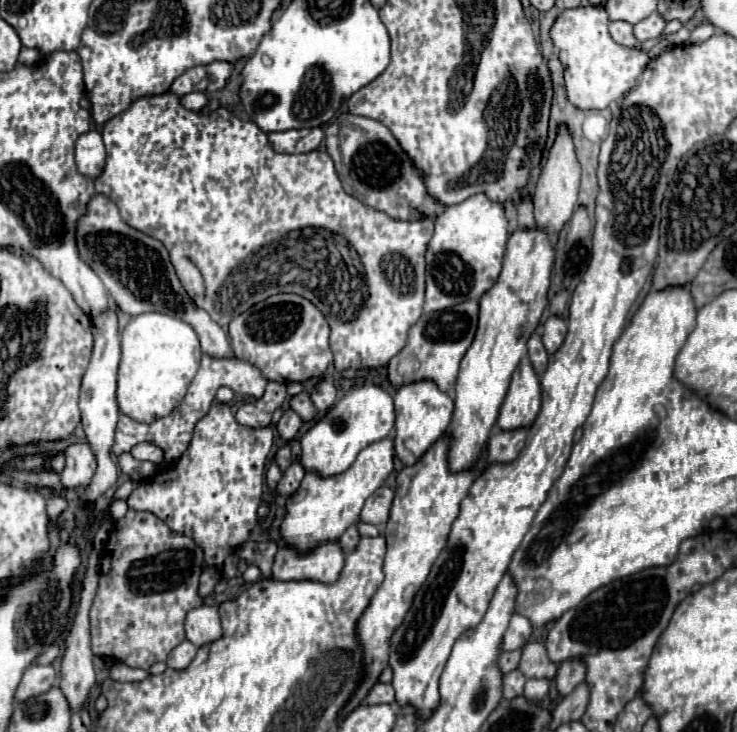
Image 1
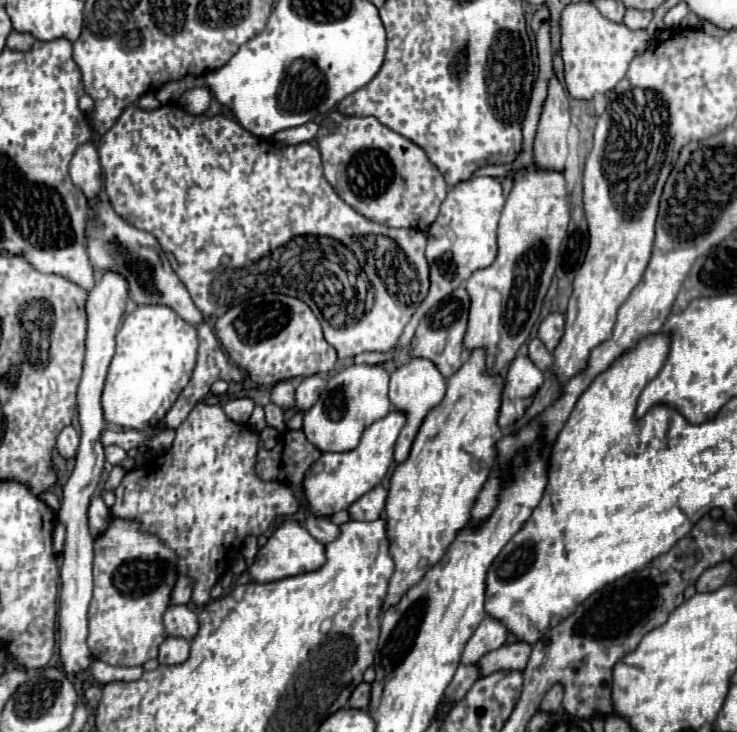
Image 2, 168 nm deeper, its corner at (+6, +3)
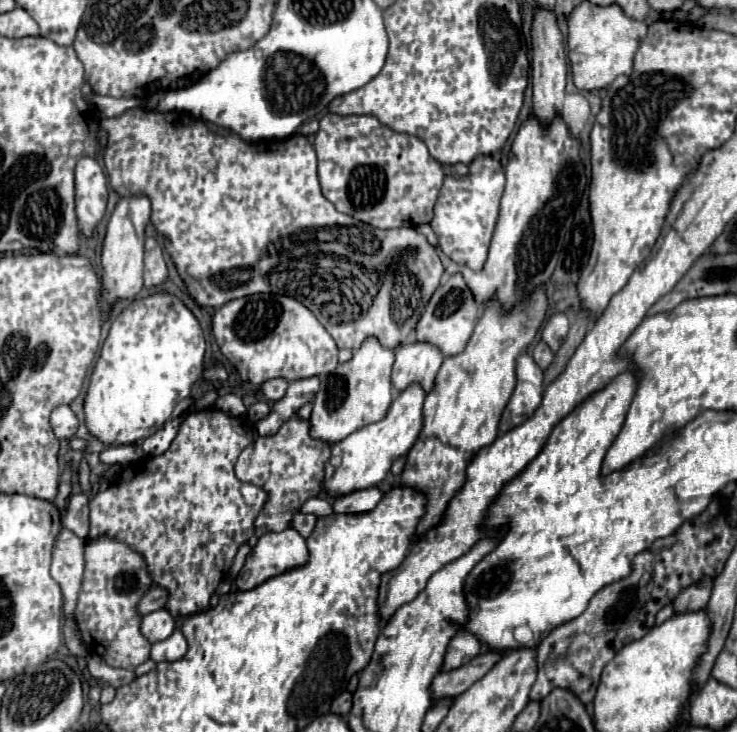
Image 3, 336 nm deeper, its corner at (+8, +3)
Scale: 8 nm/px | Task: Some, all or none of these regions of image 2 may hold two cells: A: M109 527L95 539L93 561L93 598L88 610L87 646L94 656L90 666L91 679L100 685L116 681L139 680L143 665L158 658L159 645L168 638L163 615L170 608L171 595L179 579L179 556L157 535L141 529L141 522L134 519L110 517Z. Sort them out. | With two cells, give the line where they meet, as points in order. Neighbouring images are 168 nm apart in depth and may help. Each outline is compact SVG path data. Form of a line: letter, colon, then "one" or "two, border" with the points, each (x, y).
A: two, border (94, 659), (100, 659), (112, 665), (142, 667)

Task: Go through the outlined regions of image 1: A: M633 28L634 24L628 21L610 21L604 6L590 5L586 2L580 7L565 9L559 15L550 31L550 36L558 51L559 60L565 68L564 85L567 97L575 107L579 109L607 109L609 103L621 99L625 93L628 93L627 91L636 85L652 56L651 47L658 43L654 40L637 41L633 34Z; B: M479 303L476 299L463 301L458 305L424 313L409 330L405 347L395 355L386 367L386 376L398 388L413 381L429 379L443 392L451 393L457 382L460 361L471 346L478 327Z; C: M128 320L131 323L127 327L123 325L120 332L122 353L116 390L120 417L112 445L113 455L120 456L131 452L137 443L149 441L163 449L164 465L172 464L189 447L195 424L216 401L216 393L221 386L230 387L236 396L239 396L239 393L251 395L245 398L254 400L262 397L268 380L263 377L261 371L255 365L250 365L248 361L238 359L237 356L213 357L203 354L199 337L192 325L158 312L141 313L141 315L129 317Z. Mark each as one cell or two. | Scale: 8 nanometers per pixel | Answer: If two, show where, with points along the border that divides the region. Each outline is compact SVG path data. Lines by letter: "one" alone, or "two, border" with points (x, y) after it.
A: two, border (610, 21), (607, 25), (608, 32), (616, 42), (625, 45), (636, 45), (650, 53)
B: one
C: two, border (204, 354), (184, 396), (168, 414), (150, 422), (140, 422), (120, 414)

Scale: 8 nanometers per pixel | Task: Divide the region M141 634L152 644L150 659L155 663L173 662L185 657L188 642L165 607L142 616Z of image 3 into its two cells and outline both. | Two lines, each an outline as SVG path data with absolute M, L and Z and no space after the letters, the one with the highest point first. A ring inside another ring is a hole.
M165 607L142 616L140 630L150 644L165 640L173 634L178 627L178 621L172 618Z
M177 627L171 636L152 644L150 659L155 663L181 660L181 658L185 657L187 649L188 642L181 629Z

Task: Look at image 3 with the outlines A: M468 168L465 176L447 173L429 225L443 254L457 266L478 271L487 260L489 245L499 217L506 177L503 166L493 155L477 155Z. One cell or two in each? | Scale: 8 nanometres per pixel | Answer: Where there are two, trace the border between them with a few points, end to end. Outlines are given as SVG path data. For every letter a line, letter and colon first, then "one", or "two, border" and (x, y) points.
A: one

